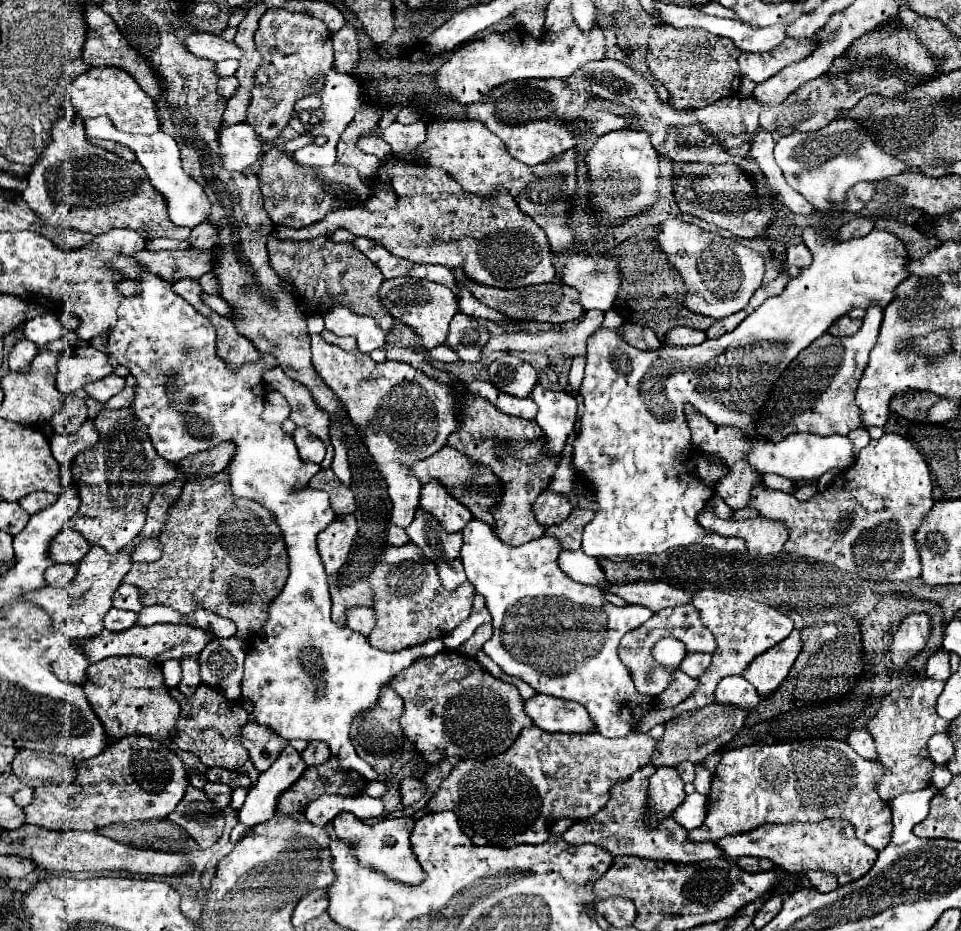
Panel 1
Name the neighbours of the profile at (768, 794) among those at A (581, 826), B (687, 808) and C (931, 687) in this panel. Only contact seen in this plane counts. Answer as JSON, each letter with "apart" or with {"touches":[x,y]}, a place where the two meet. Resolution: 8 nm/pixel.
{"A":{"touches":[698,841]},"B":{"touches":[704,817]},"C":{"touches":[879,795]}}

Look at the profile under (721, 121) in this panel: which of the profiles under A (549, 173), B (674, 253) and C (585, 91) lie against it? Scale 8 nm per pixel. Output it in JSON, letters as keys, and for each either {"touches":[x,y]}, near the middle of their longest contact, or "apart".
{"A":"apart","B":"apart","C":{"touches":[708,130]}}

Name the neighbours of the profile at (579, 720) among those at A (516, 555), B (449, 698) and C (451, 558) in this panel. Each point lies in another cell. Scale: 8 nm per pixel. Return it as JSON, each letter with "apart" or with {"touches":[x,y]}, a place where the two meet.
{"A":{"touches":[573,701]},"B":{"touches":[526,713]},"C":"apart"}

